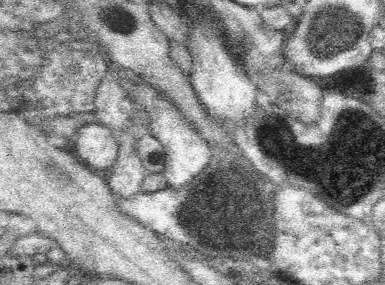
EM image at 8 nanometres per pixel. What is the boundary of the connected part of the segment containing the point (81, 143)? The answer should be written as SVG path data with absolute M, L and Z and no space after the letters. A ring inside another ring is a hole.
M93 119L77 131L75 141L71 141L73 153L81 165L87 169L107 169L113 167L119 155L119 147L105 129L105 125L95 123Z

